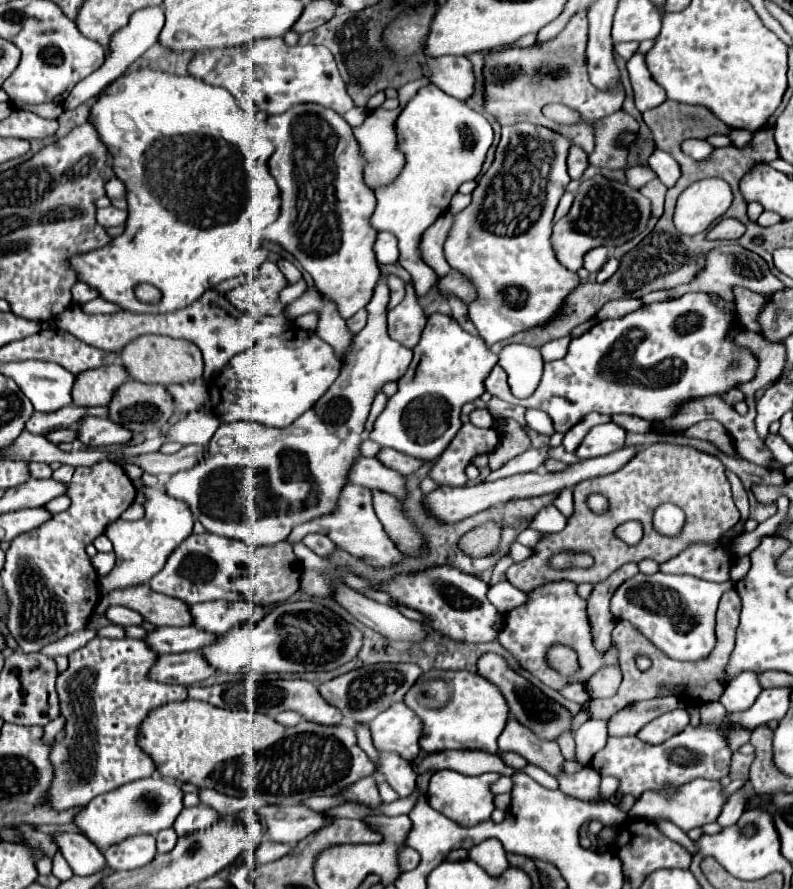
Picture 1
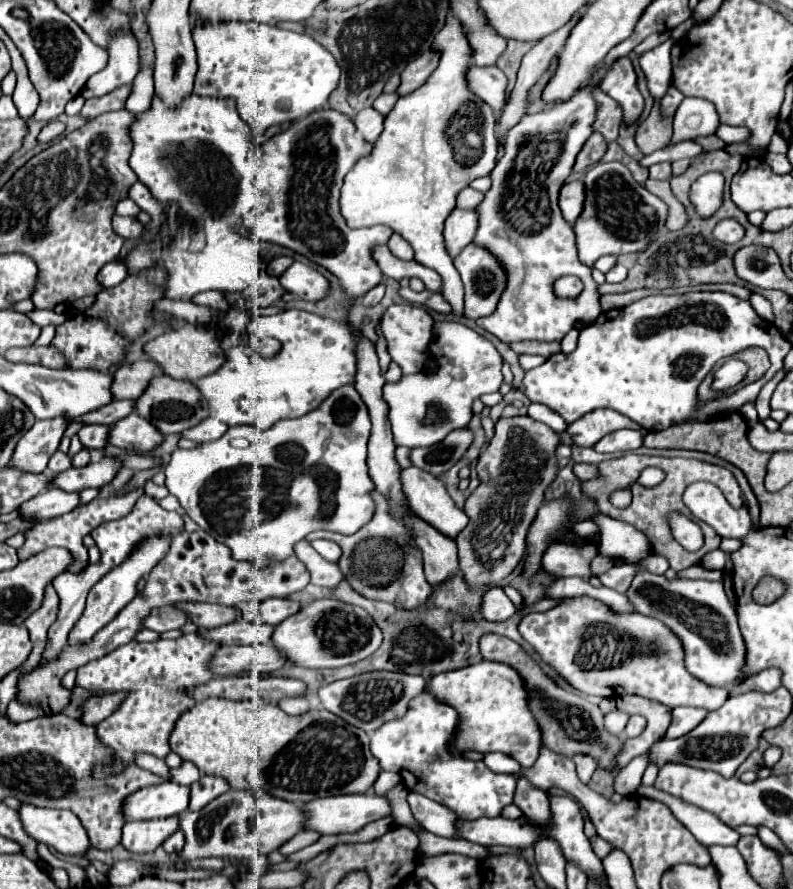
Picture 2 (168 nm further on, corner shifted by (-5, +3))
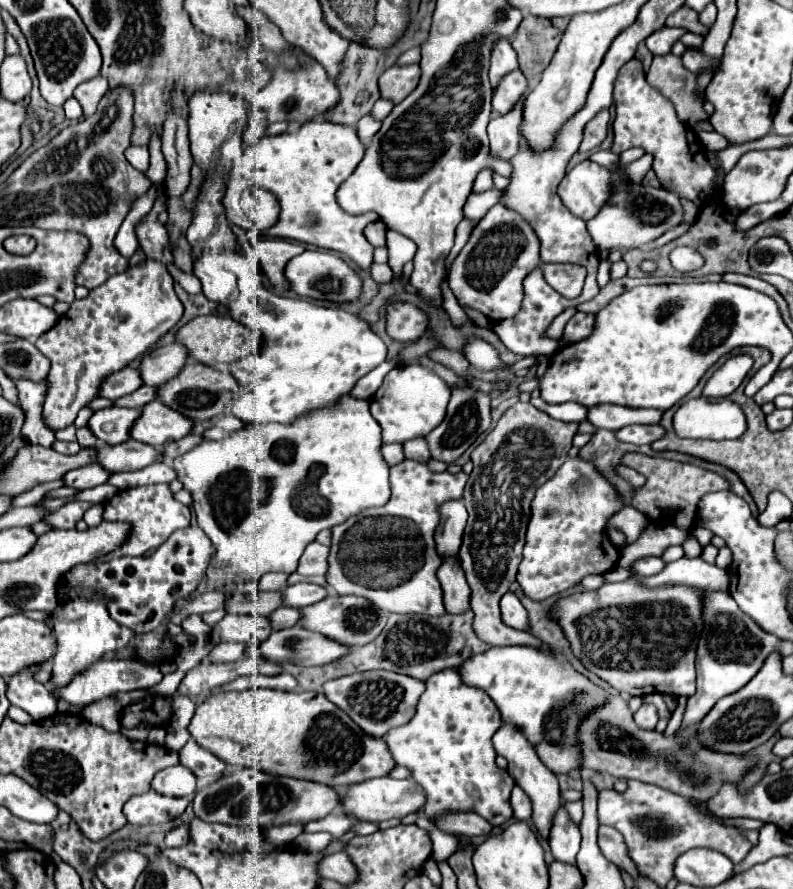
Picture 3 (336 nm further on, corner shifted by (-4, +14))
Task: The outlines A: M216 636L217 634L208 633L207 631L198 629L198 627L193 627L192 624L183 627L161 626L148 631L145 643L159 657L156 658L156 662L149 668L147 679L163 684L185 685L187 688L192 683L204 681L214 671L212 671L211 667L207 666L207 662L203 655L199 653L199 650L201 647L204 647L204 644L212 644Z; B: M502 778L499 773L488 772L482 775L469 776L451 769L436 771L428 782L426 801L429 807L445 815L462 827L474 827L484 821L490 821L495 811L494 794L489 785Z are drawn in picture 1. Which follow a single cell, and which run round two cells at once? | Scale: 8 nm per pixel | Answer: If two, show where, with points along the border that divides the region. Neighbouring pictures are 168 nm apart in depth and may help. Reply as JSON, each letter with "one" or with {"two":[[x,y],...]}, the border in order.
{"A":{"two":[[198,652],[194,650],[165,653],[159,656]]},"B":"one"}

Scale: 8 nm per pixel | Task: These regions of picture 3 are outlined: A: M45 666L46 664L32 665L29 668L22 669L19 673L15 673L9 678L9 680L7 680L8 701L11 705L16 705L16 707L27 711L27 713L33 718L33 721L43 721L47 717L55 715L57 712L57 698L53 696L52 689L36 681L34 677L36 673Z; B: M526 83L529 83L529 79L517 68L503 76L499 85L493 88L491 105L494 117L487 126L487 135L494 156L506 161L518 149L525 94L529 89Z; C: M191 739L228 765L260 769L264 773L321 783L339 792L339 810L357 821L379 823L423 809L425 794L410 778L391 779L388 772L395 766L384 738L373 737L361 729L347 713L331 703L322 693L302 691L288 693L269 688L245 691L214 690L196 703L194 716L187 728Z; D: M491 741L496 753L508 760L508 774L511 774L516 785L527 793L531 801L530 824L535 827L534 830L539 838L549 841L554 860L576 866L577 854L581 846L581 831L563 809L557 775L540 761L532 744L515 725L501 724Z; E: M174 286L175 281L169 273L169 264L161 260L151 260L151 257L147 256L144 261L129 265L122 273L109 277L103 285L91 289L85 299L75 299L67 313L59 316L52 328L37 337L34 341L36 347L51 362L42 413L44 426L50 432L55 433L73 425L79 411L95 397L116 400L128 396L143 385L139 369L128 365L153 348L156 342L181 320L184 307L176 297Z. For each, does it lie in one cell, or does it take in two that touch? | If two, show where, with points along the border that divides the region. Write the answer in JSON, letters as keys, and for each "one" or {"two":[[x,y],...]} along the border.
{"A":"one","B":{"two":[[524,96],[508,112],[494,114]]},"C":{"two":[[387,776],[367,778],[358,783],[348,784],[338,791]]},"D":{"two":[[561,805],[552,818],[551,828],[548,831],[549,840]]},"E":{"two":[[127,366],[113,371],[102,380],[98,387],[99,395]]}}

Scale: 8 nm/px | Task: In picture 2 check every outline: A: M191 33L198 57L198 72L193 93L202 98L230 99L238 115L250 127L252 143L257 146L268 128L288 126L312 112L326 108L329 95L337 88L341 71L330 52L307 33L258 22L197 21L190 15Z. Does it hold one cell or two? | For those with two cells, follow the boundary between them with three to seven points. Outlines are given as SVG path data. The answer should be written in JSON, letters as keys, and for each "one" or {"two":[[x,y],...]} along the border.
{"A":"one"}

